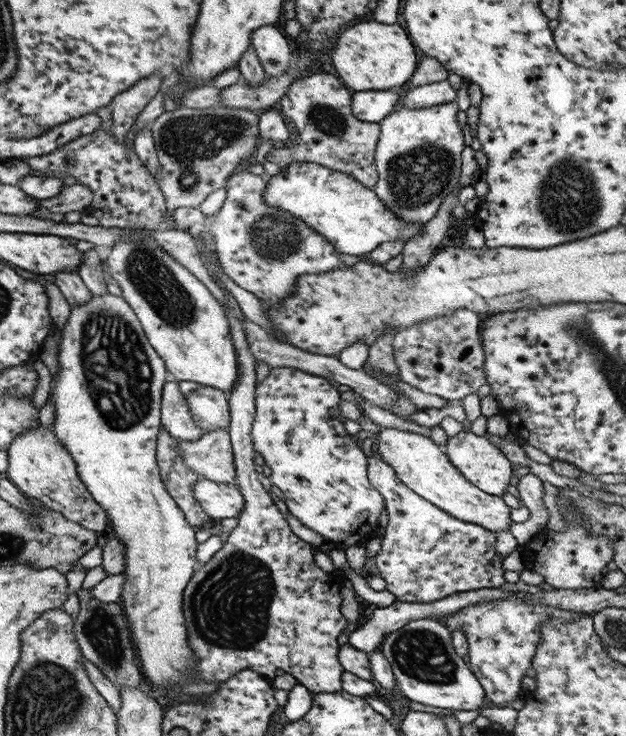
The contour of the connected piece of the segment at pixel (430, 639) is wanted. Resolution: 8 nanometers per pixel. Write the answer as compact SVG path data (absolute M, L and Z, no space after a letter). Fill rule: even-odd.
M419 618L385 633L377 648L391 668L395 690L408 700L445 710L482 709L484 690L461 657L454 651L450 633L435 619Z

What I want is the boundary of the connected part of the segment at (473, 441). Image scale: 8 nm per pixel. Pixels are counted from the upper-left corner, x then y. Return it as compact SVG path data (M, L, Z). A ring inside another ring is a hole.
M463 430L453 437L447 438L446 443L442 446L445 457L449 463L479 490L490 494L491 496L501 496L506 491L509 478L511 478L511 466L509 460L502 452L495 448L495 445L489 443L484 436L475 436L469 431Z

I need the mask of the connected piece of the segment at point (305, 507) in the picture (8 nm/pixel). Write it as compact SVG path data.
M270 367L267 376L259 384L254 386L255 418L251 426L251 443L253 443L252 447L254 452L261 455L261 458L265 461L264 464L271 471L268 476L270 484L277 486L284 494L283 501L288 512L303 524L303 526L308 527L313 533L319 535L321 539L329 541L336 547L343 548L349 545L364 544L364 542L367 542L374 535L379 514L384 509L384 500L368 481L367 472L365 472L365 469L367 469L366 457L363 455L361 449L355 445L356 442L345 432L345 428L343 427L345 420L341 417L339 408L337 408L337 403L340 400L339 391L340 388L326 378L289 367Z

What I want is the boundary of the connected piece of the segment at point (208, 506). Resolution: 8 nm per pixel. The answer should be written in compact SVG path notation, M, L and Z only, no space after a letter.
M201 478L192 484L192 497L211 519L236 518L244 505L242 494L233 484Z

